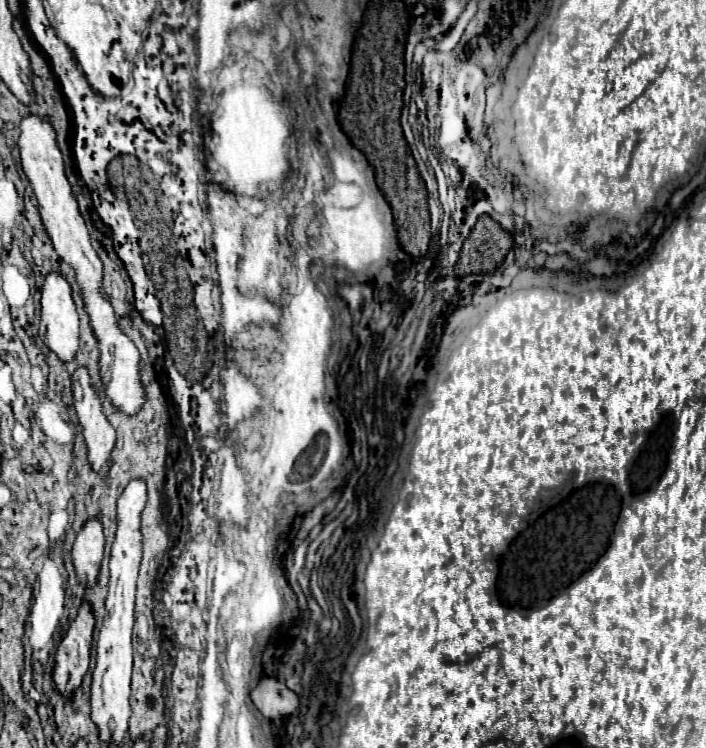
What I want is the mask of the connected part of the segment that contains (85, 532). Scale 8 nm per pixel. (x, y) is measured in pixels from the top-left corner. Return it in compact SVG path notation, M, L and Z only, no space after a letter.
M95 518L89 520L75 538L71 556L73 556L77 580L83 588L97 586L97 576L103 560L103 544L105 544L103 528Z

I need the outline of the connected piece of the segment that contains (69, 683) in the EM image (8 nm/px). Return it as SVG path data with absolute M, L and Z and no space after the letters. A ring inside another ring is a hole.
M83 604L57 648L53 666L53 684L55 690L65 698L71 698L79 690L81 678L89 668L93 624L95 618L91 614L91 606Z

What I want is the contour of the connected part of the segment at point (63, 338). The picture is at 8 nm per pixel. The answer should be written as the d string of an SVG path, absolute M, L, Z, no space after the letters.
M49 274L45 278L43 290L41 290L41 324L39 324L39 336L43 344L63 362L73 362L73 358L79 352L79 316L75 312L75 304L71 298L71 288L67 280L61 274Z

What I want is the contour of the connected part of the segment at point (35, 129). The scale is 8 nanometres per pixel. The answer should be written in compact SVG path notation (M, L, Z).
M27 116L21 122L21 136L19 136L19 150L21 150L21 164L23 172L31 182L31 188L35 192L35 198L39 202L39 214L43 220L43 226L51 238L51 244L61 256L65 264L69 264L75 272L75 280L79 284L79 294L85 304L85 312L89 316L89 326L95 334L97 346L99 346L99 374L105 384L105 396L111 400L113 408L119 414L135 416L145 406L147 394L145 386L141 382L141 356L137 346L131 342L131 338L119 328L117 316L113 312L109 296L103 292L103 264L95 250L91 248L89 232L85 226L85 220L79 214L77 200L71 194L71 186L65 178L63 170L63 158L55 142L55 130L47 120L41 120L37 116Z

